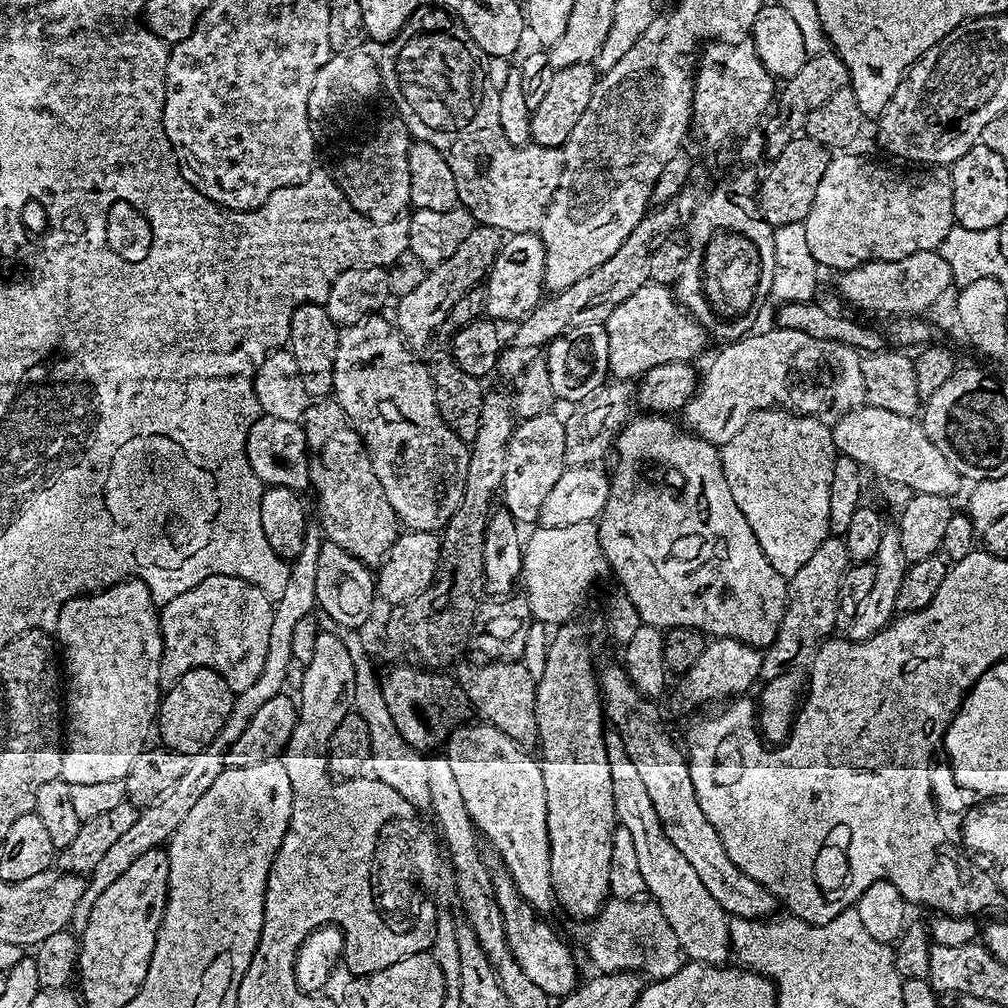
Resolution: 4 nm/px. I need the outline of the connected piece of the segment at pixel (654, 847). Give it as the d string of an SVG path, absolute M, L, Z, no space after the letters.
M609 735L608 757L610 758L610 774L614 778L614 806L619 827L630 830L630 838L634 842L634 850L638 853L638 870L642 874L642 882L648 887L647 895L666 914L666 922L670 922L670 930L680 943L680 951L689 961L699 962L704 966L724 966L729 963L730 949L730 917L728 913L714 902L710 890L702 886L702 878L678 854L674 842L666 838L660 825L658 814L654 810L654 802L650 802L649 791L642 782L638 769L627 752L619 735Z

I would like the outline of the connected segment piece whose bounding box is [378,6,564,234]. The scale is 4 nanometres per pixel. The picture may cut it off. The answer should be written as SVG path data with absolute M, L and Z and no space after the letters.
M435 6L419 8L414 10L414 14L408 19L408 23L400 30L398 36L393 36L387 41L386 48L392 57L389 60L380 60L378 67L380 69L380 78L383 91L388 91L388 96L393 100L398 111L399 119L403 120L404 125L408 127L408 132L412 135L413 141L424 141L427 144L433 144L435 148L443 152L445 158L450 162L450 170L453 171L455 186L458 189L458 198L460 204L468 209L473 221L477 225L494 228L501 234L515 234L517 232L539 233L542 222L544 221L544 212L548 209L548 204L552 201L552 195L560 189L560 179L564 177L564 150L563 148L543 148L537 144L529 143L524 147L511 145L503 134L502 125L498 116L498 90L494 88L493 83L488 77L488 59L474 38L470 37L470 32L466 30L465 24L459 20L453 13Z

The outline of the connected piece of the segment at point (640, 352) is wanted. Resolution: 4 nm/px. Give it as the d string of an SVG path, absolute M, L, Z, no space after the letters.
M662 284L638 290L638 294L628 298L610 316L606 327L610 342L608 367L616 378L643 377L649 368L666 360L695 361L696 352L702 351L710 343L704 327L688 315L687 308L679 299L674 298L673 289Z

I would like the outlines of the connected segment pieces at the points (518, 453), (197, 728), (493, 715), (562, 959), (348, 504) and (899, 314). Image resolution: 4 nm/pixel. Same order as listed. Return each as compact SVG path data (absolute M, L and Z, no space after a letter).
M546 411L541 416L520 420L508 444L508 470L502 489L502 504L521 525L535 525L540 519L540 508L548 501L554 486L566 471L565 421Z
M196 668L182 674L173 688L163 693L158 709L158 732L165 745L173 752L197 753L216 732L222 730L232 710L234 693L228 683L214 670Z
M480 662L473 668L464 668L458 673L458 681L464 698L473 709L481 712L487 723L493 724L502 734L521 746L537 743L540 730L536 720L536 693L538 680L531 676L523 662Z
M491 850L484 852L484 861L492 871L494 896L498 902L498 910L502 910L502 920L506 930L506 940L518 966L522 966L522 974L538 986L550 998L563 998L571 995L578 988L576 982L576 960L572 952L560 941L560 936L541 918L536 909L530 907L518 894L518 886L514 886L514 878L504 868L502 858Z
M334 398L309 403L304 412L302 427L308 439L308 450L312 459L310 488L311 491L316 491L316 516L327 543L342 546L346 554L358 558L366 565L379 565L402 535L402 525L396 519L394 506L390 506L390 498L386 498L382 482L378 482L378 474L374 474L374 466L370 462L370 454L363 440L346 418L340 403Z
M939 251L919 252L910 254L906 258L897 260L867 260L865 264L860 264L856 268L849 268L841 271L840 292L852 304L857 304L860 308L865 308L868 312L881 312L887 318L916 318L927 310L931 304L936 304L944 296L944 291L948 287L953 287L950 265L946 258L942 258Z

